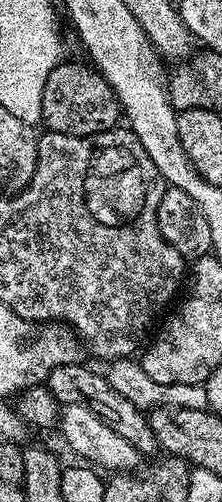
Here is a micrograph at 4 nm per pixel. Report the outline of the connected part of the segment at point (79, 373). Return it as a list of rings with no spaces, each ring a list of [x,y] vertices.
[[[82,363],[61,366],[49,374],[45,382],[46,388],[56,396],[61,405],[80,402],[86,404],[89,410],[93,410],[93,414],[97,414],[97,418],[101,418],[110,428],[117,430],[121,438],[133,442],[133,446],[137,446],[141,454],[156,451],[157,443],[148,413],[133,402],[129,402],[129,398],[121,398],[121,394],[117,394],[117,390],[111,388],[106,375],[99,373],[98,376],[93,369],[83,367]]]

